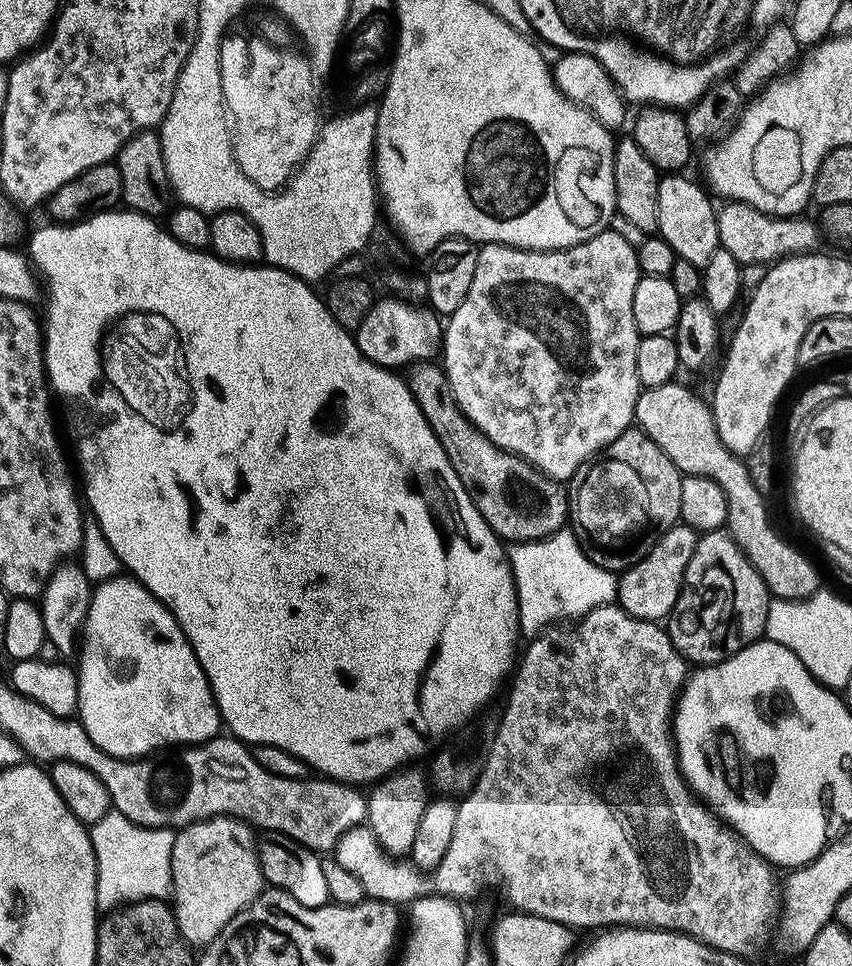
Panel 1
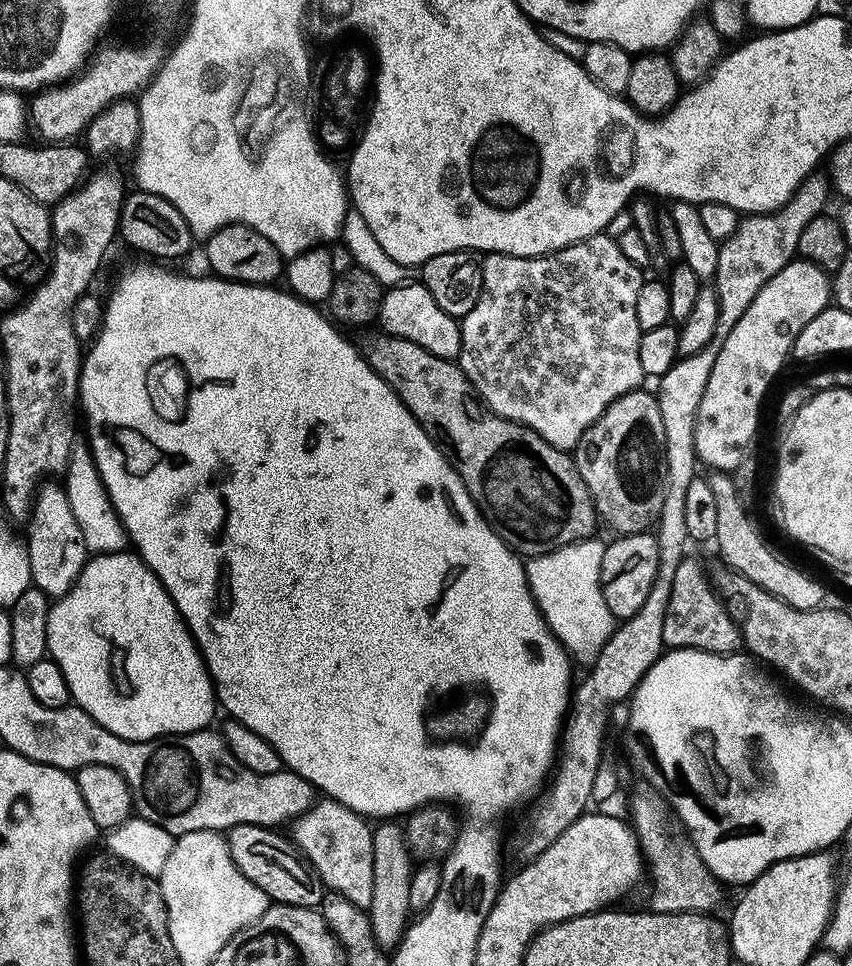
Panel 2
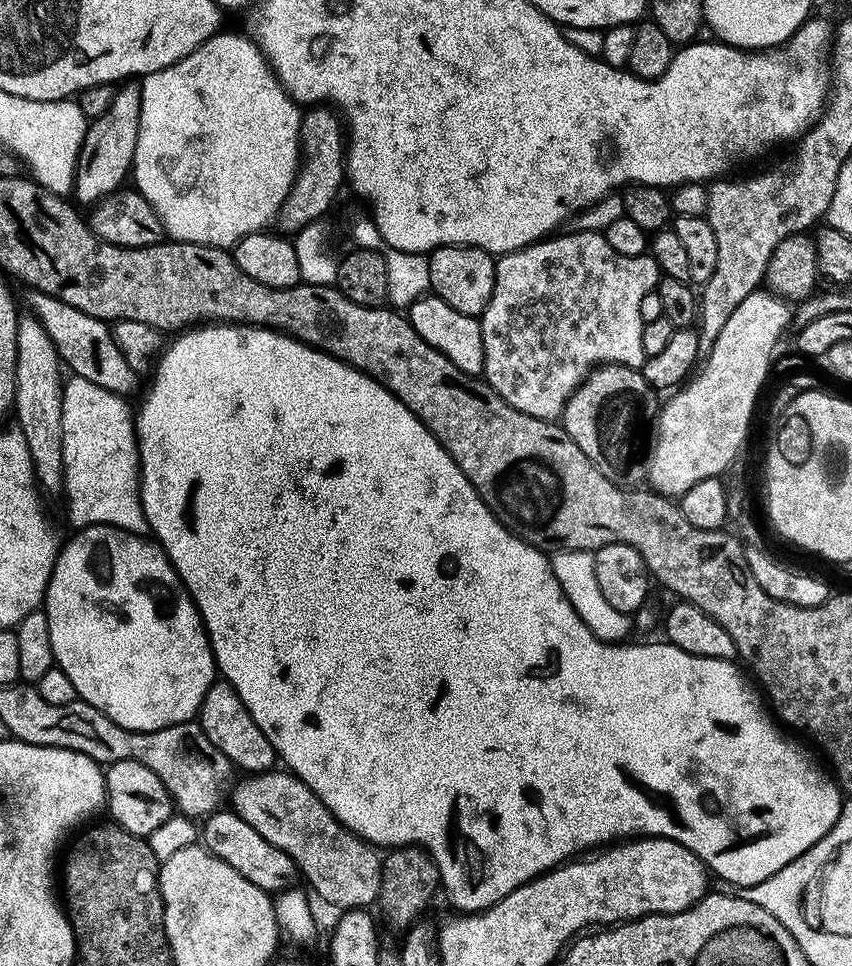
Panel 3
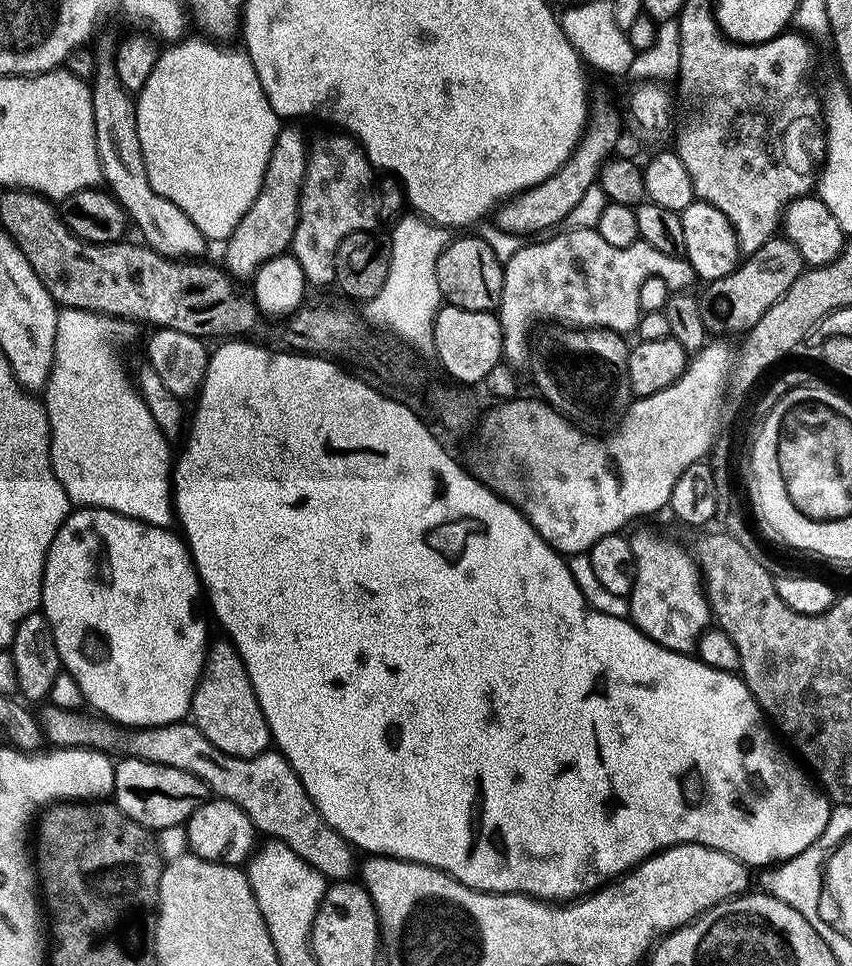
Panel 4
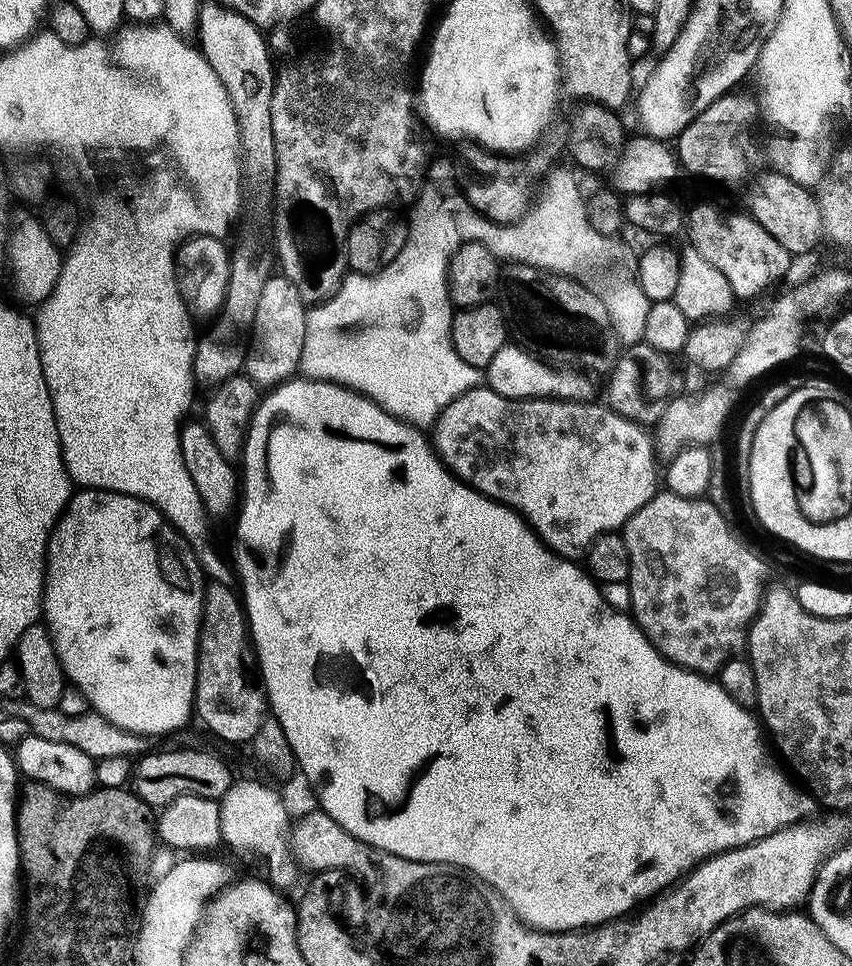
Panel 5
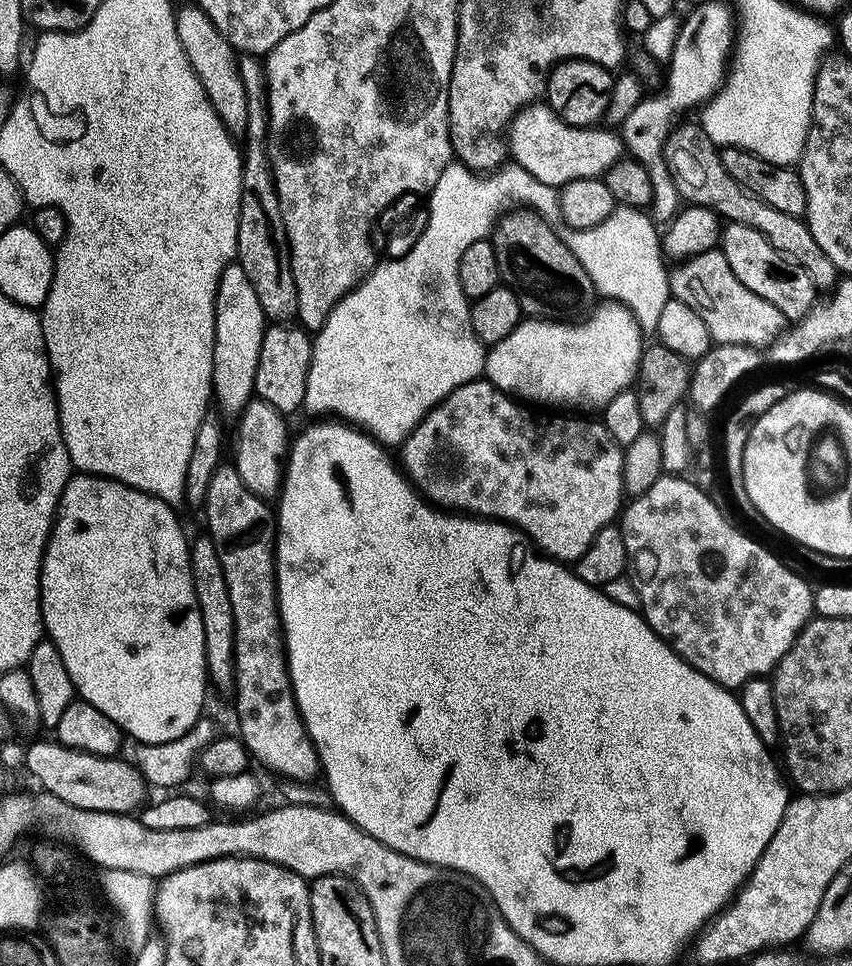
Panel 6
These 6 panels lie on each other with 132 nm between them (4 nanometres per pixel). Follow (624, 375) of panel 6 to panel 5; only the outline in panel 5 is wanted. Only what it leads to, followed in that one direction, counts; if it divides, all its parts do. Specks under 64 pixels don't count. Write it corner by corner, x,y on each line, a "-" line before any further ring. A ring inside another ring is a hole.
514,344
505,345
488,364
486,369
486,384
502,398
515,400
539,400
555,398
557,400
579,400
588,402
593,399
592,384
580,370
569,370
564,366
553,366
545,362
531,351
-
565,368
565,369
564,369
-
572,371
572,372
567,372

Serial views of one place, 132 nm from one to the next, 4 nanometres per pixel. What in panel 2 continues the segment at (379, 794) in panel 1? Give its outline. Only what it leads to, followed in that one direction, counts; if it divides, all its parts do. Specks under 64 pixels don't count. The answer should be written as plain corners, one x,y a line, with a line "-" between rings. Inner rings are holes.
380,822
372,828
372,853
374,854
374,894
370,894
370,906
366,909
372,923
372,937
381,950
395,949
404,930
410,923
410,882
414,861
404,837
403,827
396,822

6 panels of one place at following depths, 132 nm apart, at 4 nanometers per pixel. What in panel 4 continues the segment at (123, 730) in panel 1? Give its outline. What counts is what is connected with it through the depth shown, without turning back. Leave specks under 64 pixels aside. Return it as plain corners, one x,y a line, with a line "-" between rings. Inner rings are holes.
77,507
75,510
69,511
67,522
61,526
58,534
54,534
54,542
50,542
42,578
42,594
40,595
42,611
44,617
50,622
50,630
54,634
54,642
58,646
63,671
69,672
74,678
74,682
78,682
78,686
82,686
82,694
87,707
95,710
101,717
111,717
110,714
113,712
116,716
124,715
128,719
125,721
128,722
151,721
152,724
174,724
183,721
189,715
192,695
200,680
200,672
204,668
204,657
210,647
210,639
208,640
208,628
204,625
204,616
200,613
202,589
196,567
188,552
187,544
175,531
173,532
168,528
143,524
140,520
123,516
114,510

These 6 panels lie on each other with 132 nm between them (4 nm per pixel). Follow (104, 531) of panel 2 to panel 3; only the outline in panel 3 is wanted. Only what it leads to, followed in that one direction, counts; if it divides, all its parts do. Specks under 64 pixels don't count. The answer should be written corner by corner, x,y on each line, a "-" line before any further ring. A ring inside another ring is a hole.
69,375
63,381
64,397
62,398
62,462
64,463
63,495
68,495
68,520
76,530
87,530
95,524
105,524
111,528
120,528
123,532
144,534
149,531
147,522
144,521
144,511
140,501
140,446
136,443
136,425
134,423
133,409
128,409
129,401
123,396
115,396
110,390
102,390
94,382
86,382
86,378

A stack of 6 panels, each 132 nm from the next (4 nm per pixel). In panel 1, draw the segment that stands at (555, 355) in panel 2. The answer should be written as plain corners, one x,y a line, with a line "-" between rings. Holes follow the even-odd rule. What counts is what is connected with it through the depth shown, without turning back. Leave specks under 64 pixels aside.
611,230
594,234
594,238
581,244
569,248
554,248
550,252
539,252
533,248
512,248
508,244
479,245
478,266
474,266
474,283
470,285
462,306
458,306
458,310
454,310
454,314
447,317
443,325
442,367
452,397
456,399
456,405
464,411
464,417
486,438
490,438
494,446
528,460
551,480
568,482
572,475
575,477
593,457
603,452
610,442
614,442
618,434
634,424
636,403
642,391
638,382
637,365
641,335
634,322
634,289
638,287
641,275
636,246

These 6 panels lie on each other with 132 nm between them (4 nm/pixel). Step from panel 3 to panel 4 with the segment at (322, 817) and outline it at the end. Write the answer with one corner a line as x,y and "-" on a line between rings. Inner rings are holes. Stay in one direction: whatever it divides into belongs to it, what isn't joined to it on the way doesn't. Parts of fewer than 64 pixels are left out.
45,703
41,708
44,709
38,712
40,729
43,730
45,741
49,745
57,748
95,748
98,752
115,754
120,758
145,760
151,764
174,766
178,770
186,770
186,774
194,774
198,778
202,778
202,782
207,786
213,797
229,800
234,802
234,806
241,808
250,818
250,822
255,826
257,833
264,835
265,832
265,837
281,840
290,850
298,854
299,858
308,862
314,870
320,871
328,882
347,880
353,875
353,845
349,844
339,832
333,830
322,818
322,814
314,806
310,794
306,794
298,774
292,769
288,759
281,756
279,751
269,750
254,758
234,758
230,754
218,750
218,746
214,746
214,742
210,742
210,738
206,738
206,734
202,734
202,730
198,730
196,725
191,722
115,728
114,725
108,724
112,722
107,719
96,714
89,714
84,710
62,710
50,703

